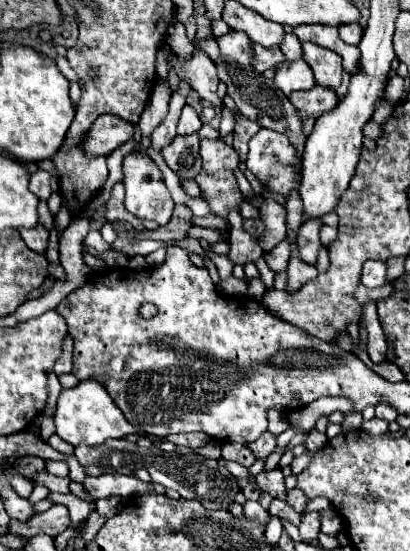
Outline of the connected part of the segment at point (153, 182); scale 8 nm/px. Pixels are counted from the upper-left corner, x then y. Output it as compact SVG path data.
M139 152L125 156L123 174L127 192L125 208L141 220L169 222L175 202L163 182L161 172L149 160L149 156L141 156Z

